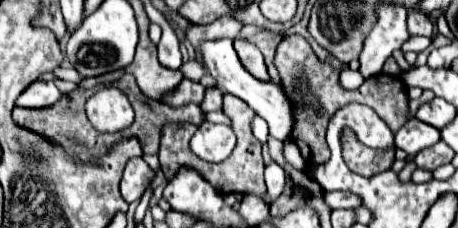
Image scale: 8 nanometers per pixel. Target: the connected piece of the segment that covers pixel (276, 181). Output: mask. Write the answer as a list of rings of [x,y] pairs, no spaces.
[[[272,162],[272,164],[266,166],[264,178],[266,178],[270,202],[274,202],[274,200],[280,198],[280,194],[284,192],[284,186],[286,186],[286,172],[282,170],[282,166],[278,166],[276,162]]]

